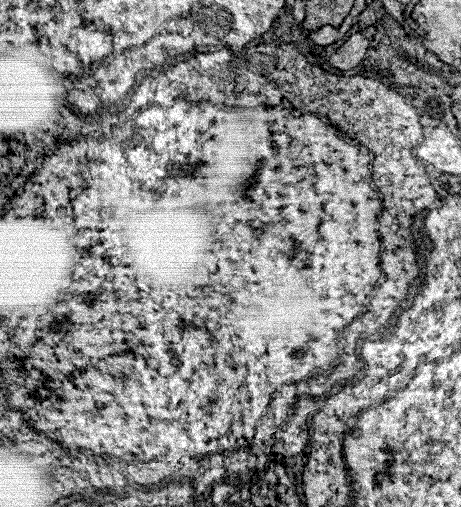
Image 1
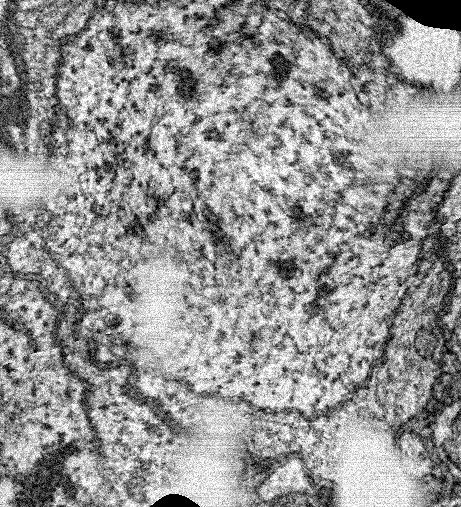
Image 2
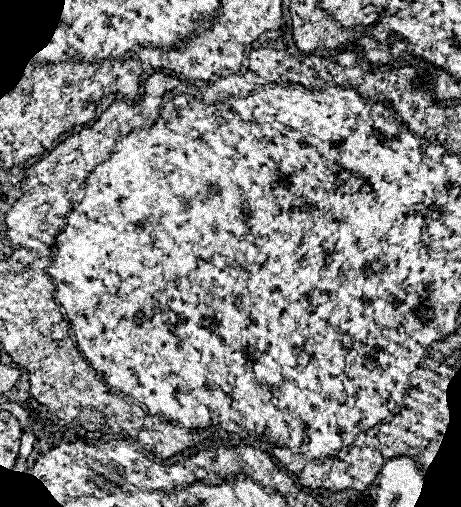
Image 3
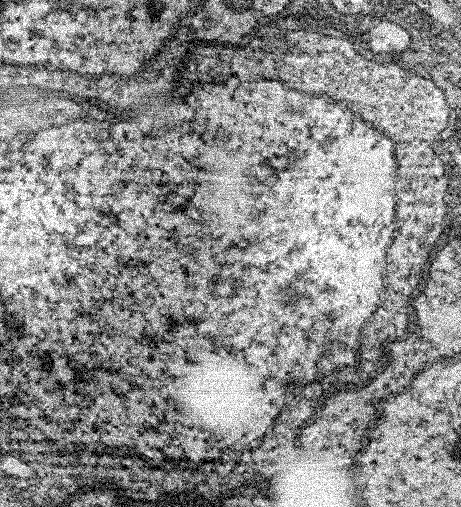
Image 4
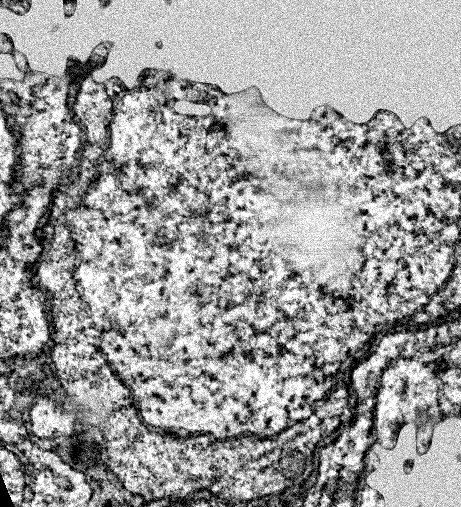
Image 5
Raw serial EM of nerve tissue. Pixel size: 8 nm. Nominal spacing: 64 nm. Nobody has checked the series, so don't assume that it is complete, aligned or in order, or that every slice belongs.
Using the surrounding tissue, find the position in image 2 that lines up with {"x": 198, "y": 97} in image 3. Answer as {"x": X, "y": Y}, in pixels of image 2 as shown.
{"x": 75, "y": 318}

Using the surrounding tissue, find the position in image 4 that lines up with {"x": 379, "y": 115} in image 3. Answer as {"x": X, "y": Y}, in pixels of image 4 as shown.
{"x": 160, "y": 447}

